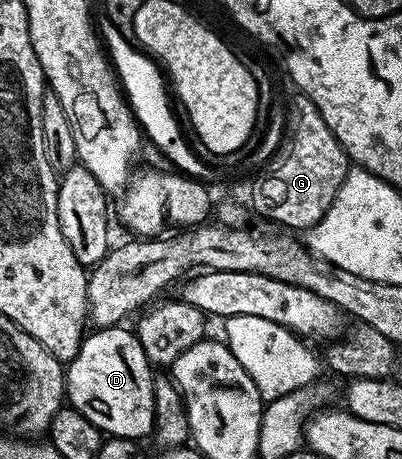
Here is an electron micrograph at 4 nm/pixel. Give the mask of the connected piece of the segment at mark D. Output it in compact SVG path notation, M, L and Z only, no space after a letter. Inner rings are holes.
M126 326L100 328L91 331L82 341L82 348L74 360L69 361L65 369L66 400L92 426L96 426L107 437L120 440L141 441L142 436L149 437L154 431L154 378L150 360L144 354L137 335Z

